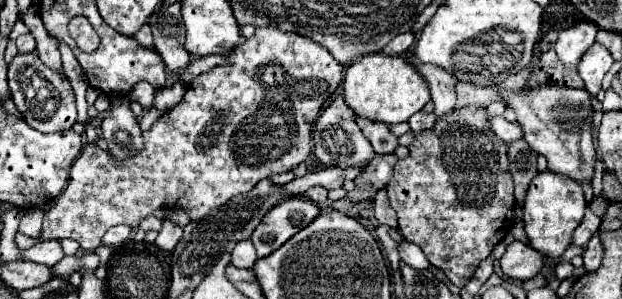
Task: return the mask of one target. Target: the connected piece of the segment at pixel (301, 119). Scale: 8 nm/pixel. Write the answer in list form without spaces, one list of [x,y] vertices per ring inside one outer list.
[[[261,27],[255,31],[255,35],[249,39],[249,41],[243,41],[227,55],[227,63],[225,65],[217,65],[213,69],[209,69],[207,73],[201,73],[199,77],[195,77],[189,87],[187,87],[187,93],[185,97],[181,99],[179,105],[175,105],[171,111],[165,111],[149,131],[143,131],[143,149],[137,151],[135,155],[131,155],[127,161],[115,161],[113,155],[109,151],[101,151],[97,147],[97,143],[87,143],[81,151],[81,155],[77,157],[77,161],[73,163],[71,167],[71,179],[69,179],[69,185],[65,187],[65,191],[55,199],[55,203],[45,211],[45,217],[43,217],[43,233],[41,233],[41,239],[43,241],[49,241],[49,239],[57,239],[57,237],[69,237],[69,239],[75,239],[81,249],[85,251],[93,251],[101,245],[101,237],[105,235],[105,231],[113,225],[127,225],[131,229],[137,229],[139,221],[153,215],[155,209],[161,209],[161,207],[179,207],[179,209],[185,209],[189,219],[191,221],[197,221],[201,217],[205,217],[211,209],[215,207],[221,207],[225,205],[231,197],[239,195],[239,193],[247,193],[249,189],[253,189],[261,179],[269,179],[277,173],[285,173],[285,171],[291,171],[295,165],[303,163],[307,159],[307,155],[311,153],[311,131],[313,131],[313,123],[325,103],[325,99],[329,99],[339,83],[343,79],[343,65],[319,43],[311,41],[309,37],[303,37],[303,35],[297,35],[297,33],[285,33],[277,27]]]

